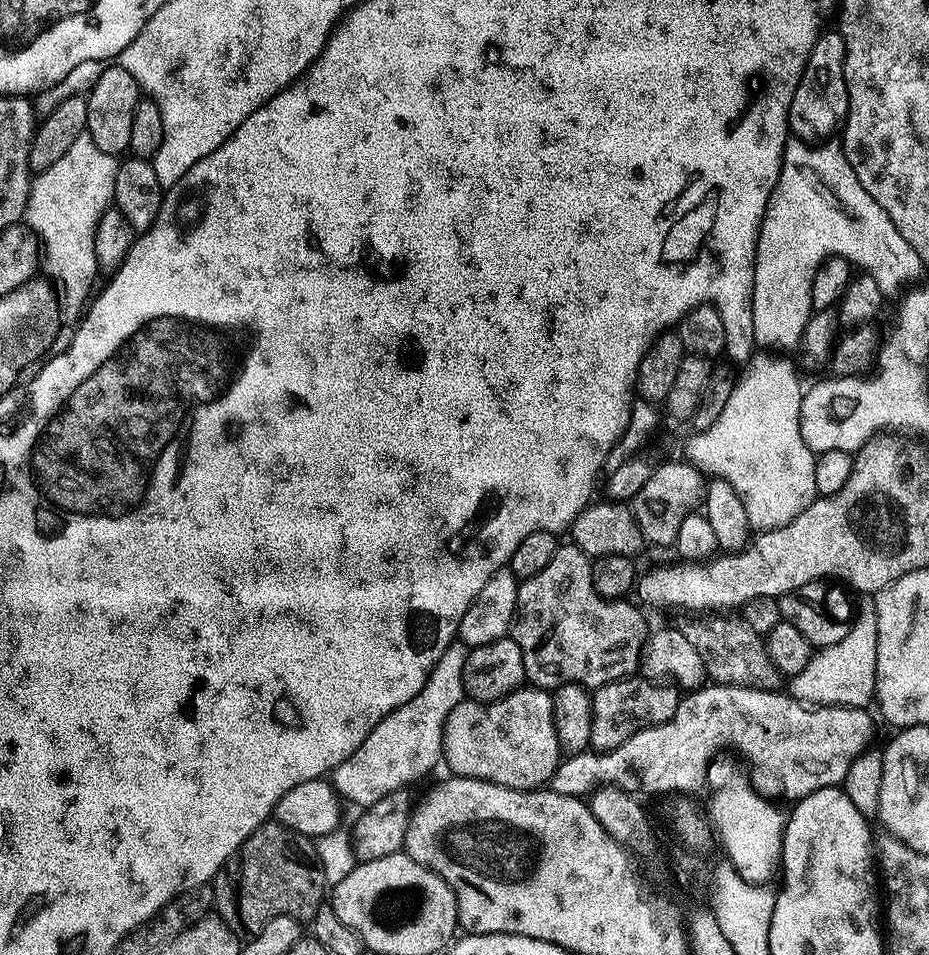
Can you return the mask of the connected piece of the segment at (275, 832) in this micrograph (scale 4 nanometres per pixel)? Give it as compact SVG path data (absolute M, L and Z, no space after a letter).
M275 822L263 824L246 842L241 846L238 853L240 860L240 924L248 931L255 934L279 916L293 916L301 922L311 921L312 915L320 909L320 905L326 900L326 883L320 860L314 851L311 839L286 826Z

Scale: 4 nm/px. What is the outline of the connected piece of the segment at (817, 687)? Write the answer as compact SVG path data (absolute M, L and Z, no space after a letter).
M871 599L859 601L856 621L850 634L834 646L819 649L802 674L791 677L790 695L809 706L838 706L839 708L868 708L876 695L876 647L878 646L878 618Z

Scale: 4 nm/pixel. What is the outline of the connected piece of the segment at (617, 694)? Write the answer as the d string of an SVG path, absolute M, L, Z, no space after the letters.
M625 678L603 684L591 693L591 747L597 752L609 752L611 748L622 746L626 738L638 734L638 730L658 726L674 718L674 710L678 710L681 695L681 689L671 683L653 682L643 678Z

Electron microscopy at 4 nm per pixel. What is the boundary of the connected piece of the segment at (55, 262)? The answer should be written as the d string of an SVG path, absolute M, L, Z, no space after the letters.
M85 134L70 145L70 150L66 150L50 170L35 173L32 181L24 220L27 227L36 233L42 249L42 272L54 285L56 306L65 325L75 325L81 319L93 295L92 279L98 273L94 234L98 218L113 207L117 174L117 157L106 154L106 150L94 143L94 138Z

